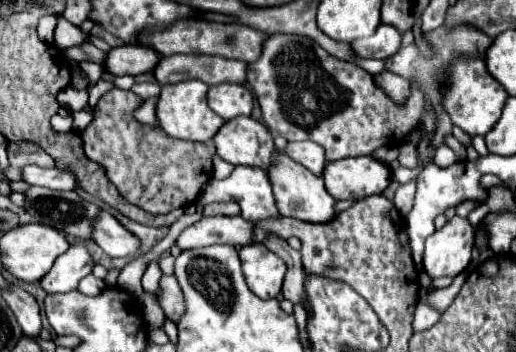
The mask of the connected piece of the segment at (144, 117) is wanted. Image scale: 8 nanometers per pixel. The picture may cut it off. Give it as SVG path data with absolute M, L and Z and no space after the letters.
M157 98L145 100L134 112L135 119L145 125L157 126L158 121L155 114L156 104Z

